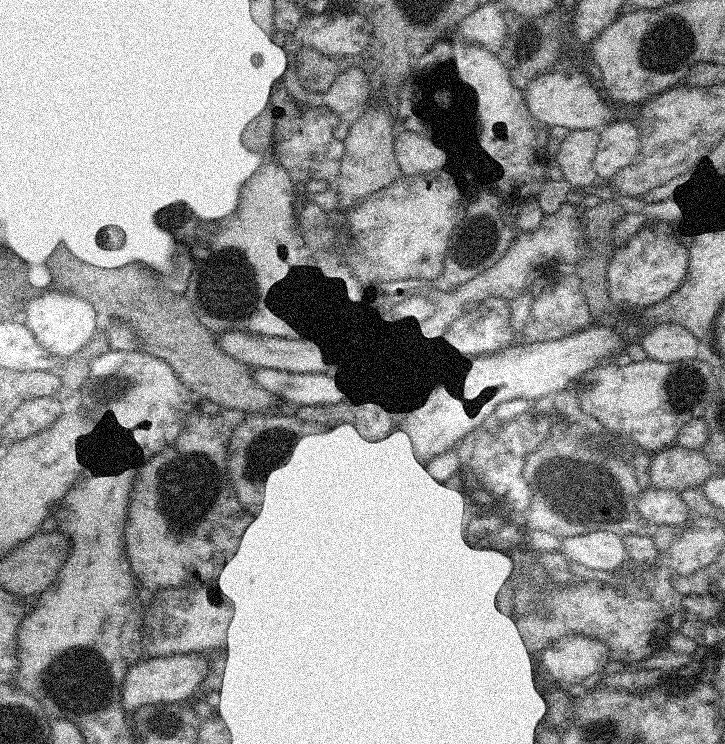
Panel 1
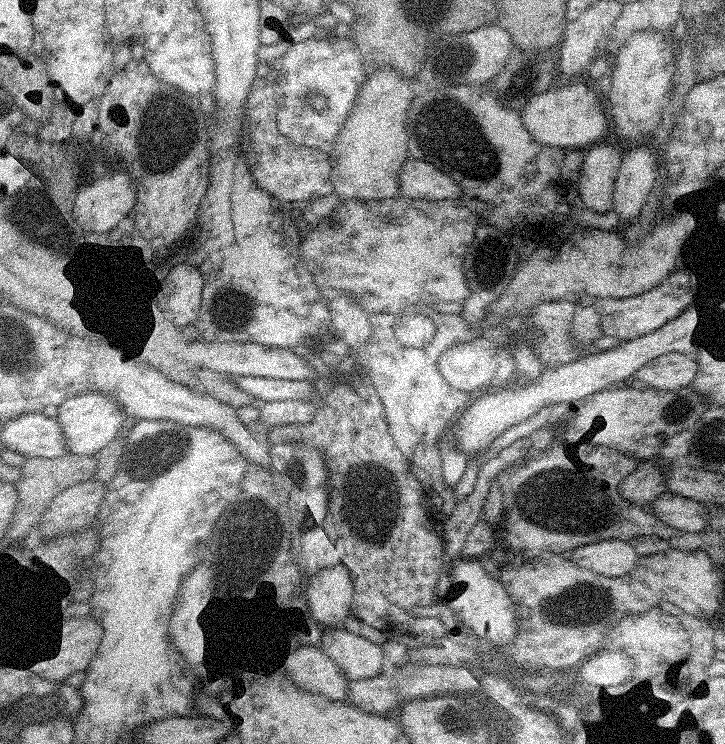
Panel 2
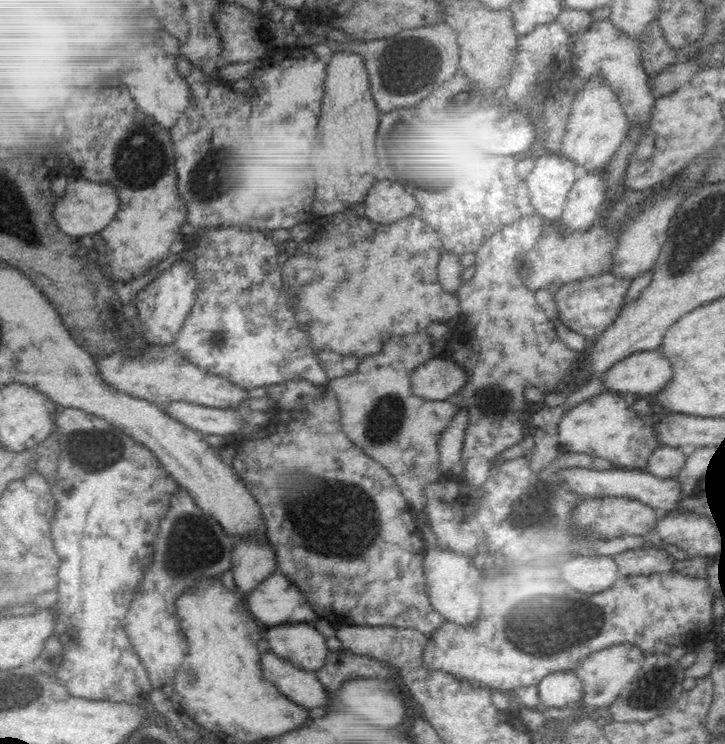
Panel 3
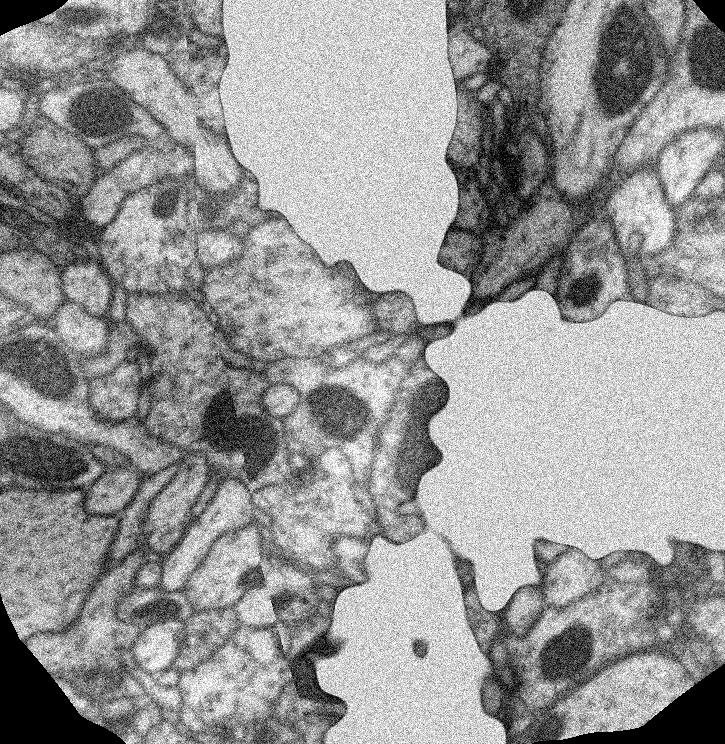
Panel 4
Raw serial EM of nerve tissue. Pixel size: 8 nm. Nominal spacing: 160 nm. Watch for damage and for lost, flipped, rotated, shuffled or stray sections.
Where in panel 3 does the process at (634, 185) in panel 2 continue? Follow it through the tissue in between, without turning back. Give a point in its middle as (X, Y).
(586, 203)

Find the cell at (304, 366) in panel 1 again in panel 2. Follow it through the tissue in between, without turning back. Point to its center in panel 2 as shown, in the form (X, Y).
(252, 360)

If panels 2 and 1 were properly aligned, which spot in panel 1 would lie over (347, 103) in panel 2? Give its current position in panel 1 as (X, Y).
(348, 84)

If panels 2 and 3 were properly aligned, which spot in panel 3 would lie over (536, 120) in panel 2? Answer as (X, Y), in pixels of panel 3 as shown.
(494, 127)

